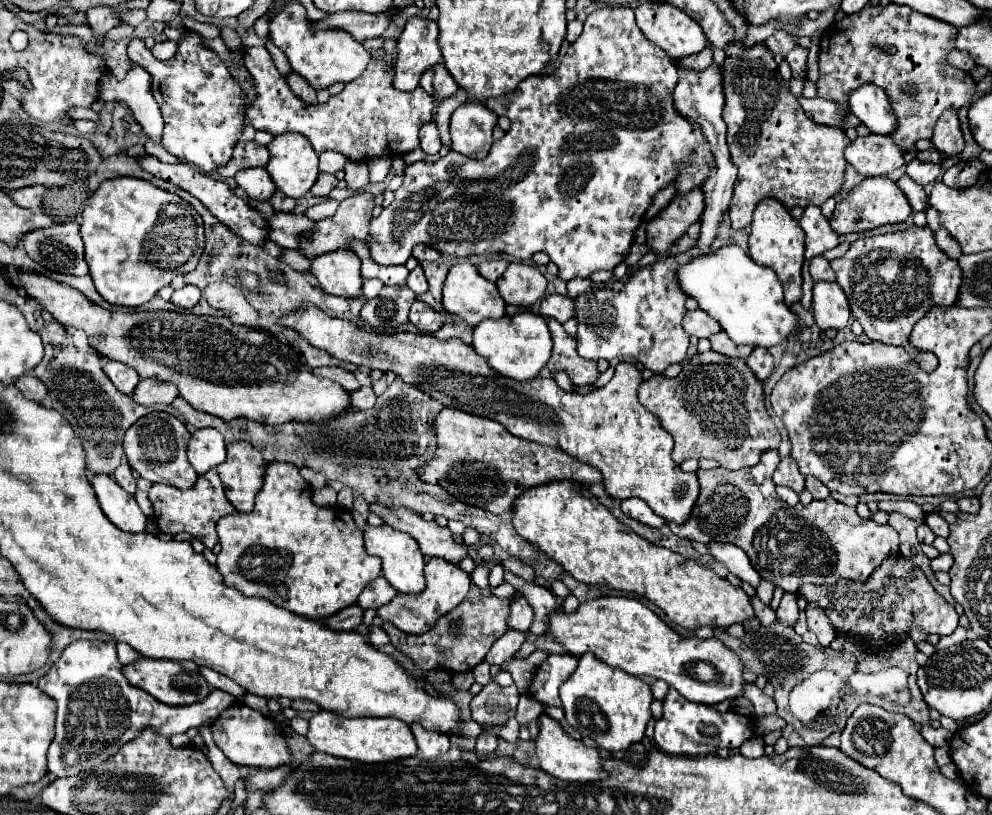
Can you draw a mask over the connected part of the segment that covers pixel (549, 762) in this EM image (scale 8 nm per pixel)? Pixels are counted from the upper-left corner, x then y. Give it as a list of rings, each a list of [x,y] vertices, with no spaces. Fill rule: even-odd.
[[[541,714],[539,716],[539,730],[541,732],[539,732],[537,740],[535,740],[535,746],[537,746],[539,764],[547,774],[551,774],[551,776],[555,776],[559,780],[565,780],[565,782],[579,782],[579,784],[599,782],[599,780],[609,778],[607,772],[603,770],[601,762],[599,762],[597,748],[589,748],[587,744],[583,744],[583,742],[571,738],[569,734],[565,734],[557,720]]]

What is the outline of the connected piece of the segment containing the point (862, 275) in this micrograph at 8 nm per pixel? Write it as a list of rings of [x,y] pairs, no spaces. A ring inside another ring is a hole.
[[[909,226],[907,230],[883,236],[855,240],[841,258],[835,258],[831,262],[831,268],[835,270],[837,282],[849,300],[851,314],[863,326],[863,334],[875,342],[901,346],[901,348],[909,346],[909,334],[915,322],[927,316],[931,308],[935,306],[949,308],[957,304],[957,292],[961,288],[961,276],[963,276],[959,262],[947,258],[945,252],[937,248],[937,244],[933,242],[933,232],[929,228],[917,228],[917,226]]]

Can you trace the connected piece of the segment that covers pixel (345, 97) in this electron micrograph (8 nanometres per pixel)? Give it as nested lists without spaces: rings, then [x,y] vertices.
[[[387,40],[383,46],[385,56],[381,60],[371,60],[359,78],[345,84],[341,94],[315,106],[305,106],[303,100],[297,100],[285,78],[277,72],[267,48],[247,48],[243,60],[257,86],[257,98],[247,108],[245,116],[255,130],[265,130],[273,136],[285,132],[303,134],[317,154],[335,150],[351,160],[367,162],[375,156],[399,156],[415,150],[419,146],[419,128],[433,120],[435,104],[423,88],[415,88],[411,92],[391,88],[393,70],[385,70],[383,64],[389,56],[397,58],[395,46],[395,40]]]

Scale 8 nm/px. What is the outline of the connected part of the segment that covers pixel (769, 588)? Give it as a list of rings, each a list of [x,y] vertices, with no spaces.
[[[763,580],[763,582],[759,584],[759,588],[757,588],[759,600],[769,606],[769,602],[771,602],[771,598],[773,598],[773,590],[775,590],[775,584],[771,584],[771,580]]]

